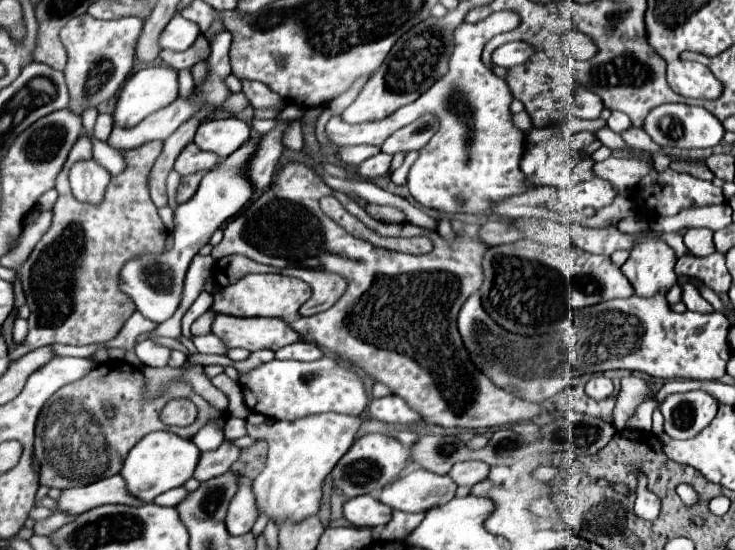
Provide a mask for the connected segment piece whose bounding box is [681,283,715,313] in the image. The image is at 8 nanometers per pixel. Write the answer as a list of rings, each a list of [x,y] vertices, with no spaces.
[[[685,283],[685,285],[681,285],[681,287],[683,287],[683,303],[687,305],[689,311],[697,311],[697,313],[711,313],[711,311],[715,311],[713,305],[707,303],[707,301],[697,293],[697,289],[695,289],[693,285]]]

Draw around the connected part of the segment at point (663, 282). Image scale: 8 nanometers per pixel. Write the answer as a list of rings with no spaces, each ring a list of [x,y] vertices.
[[[629,217],[629,219],[621,221],[617,225],[617,229],[621,233],[635,235],[635,247],[631,249],[629,259],[621,265],[621,271],[625,273],[625,277],[635,287],[635,295],[651,297],[651,295],[655,295],[659,291],[671,289],[677,283],[677,279],[675,279],[675,263],[677,263],[675,251],[661,237],[649,237],[649,235],[645,235],[645,231],[649,229],[649,223],[633,223],[633,217]]]

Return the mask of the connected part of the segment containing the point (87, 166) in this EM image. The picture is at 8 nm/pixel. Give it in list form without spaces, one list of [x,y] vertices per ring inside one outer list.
[[[93,159],[79,161],[71,167],[69,181],[71,181],[75,199],[85,201],[85,203],[99,203],[109,183],[109,171]]]

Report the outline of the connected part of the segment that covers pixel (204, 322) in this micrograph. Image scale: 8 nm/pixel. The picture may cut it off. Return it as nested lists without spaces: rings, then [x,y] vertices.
[[[207,313],[203,317],[199,317],[193,325],[191,325],[191,331],[195,335],[203,335],[203,333],[209,333],[209,327],[211,327],[211,321],[213,321],[213,313]]]

